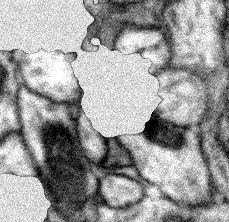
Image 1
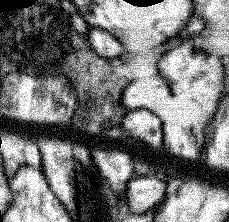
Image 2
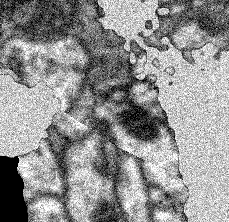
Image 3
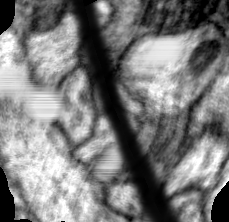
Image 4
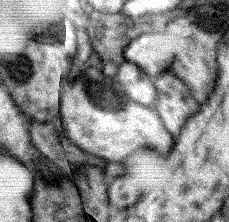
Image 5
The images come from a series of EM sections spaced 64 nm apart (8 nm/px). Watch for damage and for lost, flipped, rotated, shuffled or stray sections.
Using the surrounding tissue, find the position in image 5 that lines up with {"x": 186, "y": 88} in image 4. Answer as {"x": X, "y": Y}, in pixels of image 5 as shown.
{"x": 27, "y": 94}

